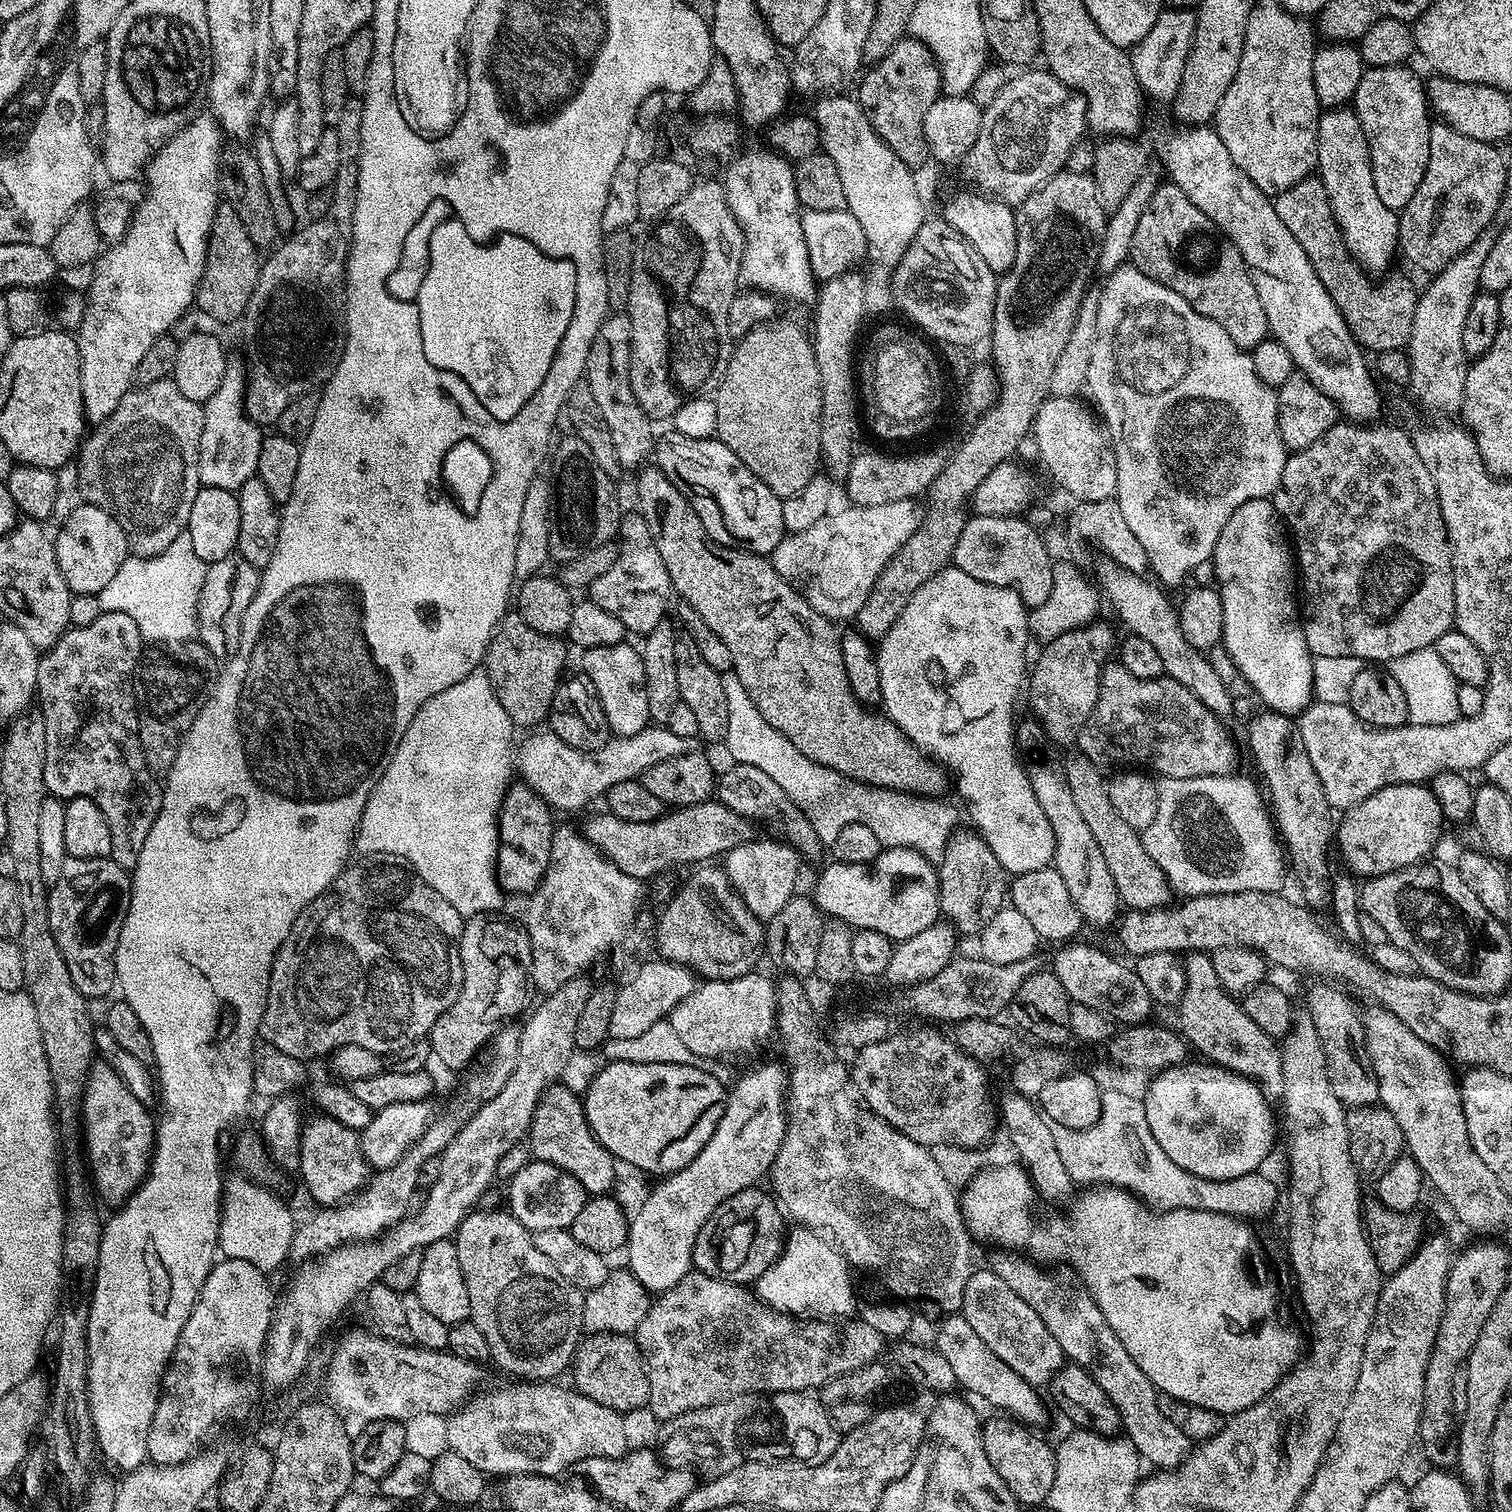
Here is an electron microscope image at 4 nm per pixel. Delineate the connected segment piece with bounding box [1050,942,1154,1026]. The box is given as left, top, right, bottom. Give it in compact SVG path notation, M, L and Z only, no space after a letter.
M1068 942L1050 964L1051 971L1056 973L1058 982L1066 990L1068 999L1073 1004L1090 1006L1090 1010L1098 1010L1115 1020L1117 1025L1143 1025L1154 1009L1154 1002L1146 994L1146 986L1142 986L1142 978L1131 967L1123 968L1112 956L1107 956L1100 948L1090 944Z

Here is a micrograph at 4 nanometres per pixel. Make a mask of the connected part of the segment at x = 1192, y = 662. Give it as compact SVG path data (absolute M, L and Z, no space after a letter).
M1105 559L1100 570L1100 584L1105 601L1112 603L1114 611L1120 615L1122 623L1128 627L1127 631L1138 638L1146 638L1154 650L1158 650L1158 658L1162 658L1163 675L1170 680L1177 680L1198 702L1202 702L1210 711L1221 718L1228 718L1234 707L1231 694L1222 686L1214 666L1210 666L1207 655L1198 651L1190 642L1186 642L1186 634L1182 634L1180 614L1177 607L1168 602L1168 595L1159 583L1146 579L1143 575L1128 572L1117 566L1111 559Z

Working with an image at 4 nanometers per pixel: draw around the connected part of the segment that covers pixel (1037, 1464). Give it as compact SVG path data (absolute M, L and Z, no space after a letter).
M996 1414L993 1420L985 1419L982 1424L984 1433L982 1434L982 1446L986 1450L986 1458L990 1458L990 1466L994 1466L994 1470L998 1470L998 1478L1002 1478L1002 1482L1006 1482L1006 1486L1010 1490L1010 1494L1014 1494L1014 1498L1022 1506L1028 1504L1040 1504L1049 1499L1052 1495L1052 1487L1054 1486L1054 1470L1056 1469L1056 1453L1053 1445L1047 1444L1040 1436L1035 1436L1035 1431L1029 1430L1025 1425L1021 1424L1015 1418L1009 1418L1004 1414Z

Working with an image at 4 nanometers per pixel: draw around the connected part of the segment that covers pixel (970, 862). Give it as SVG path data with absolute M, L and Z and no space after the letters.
M957 831L949 839L948 846L944 850L944 858L939 861L938 875L940 877L940 911L943 919L949 920L954 927L966 935L975 937L983 932L984 927L998 914L998 910L1006 904L1006 873L998 858L994 858L994 850L986 846L986 842L975 831Z

